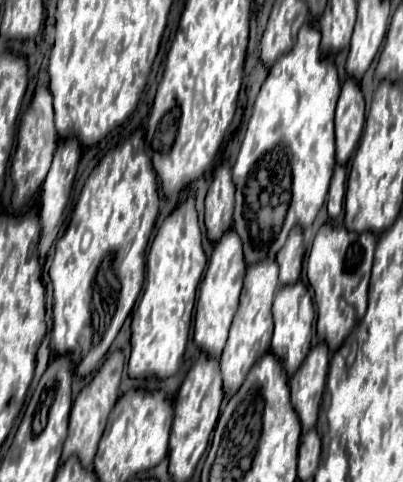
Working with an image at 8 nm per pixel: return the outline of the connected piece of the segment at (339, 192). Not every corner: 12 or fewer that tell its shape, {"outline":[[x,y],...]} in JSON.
{"outline":[[338,163],[330,181],[330,217],[342,211],[346,169]]}

